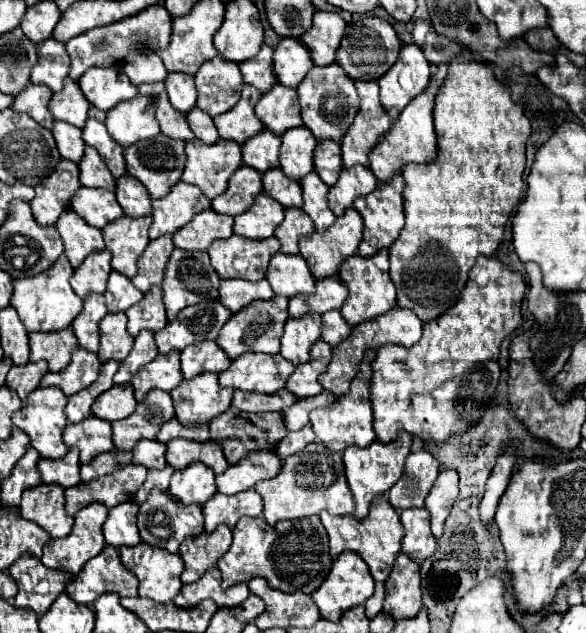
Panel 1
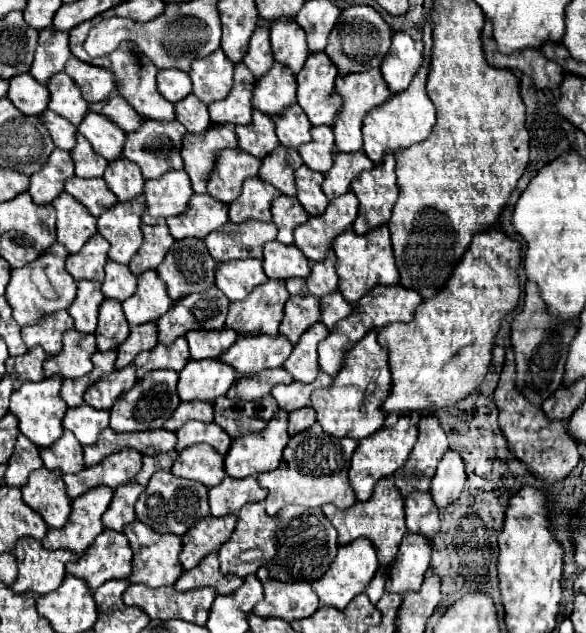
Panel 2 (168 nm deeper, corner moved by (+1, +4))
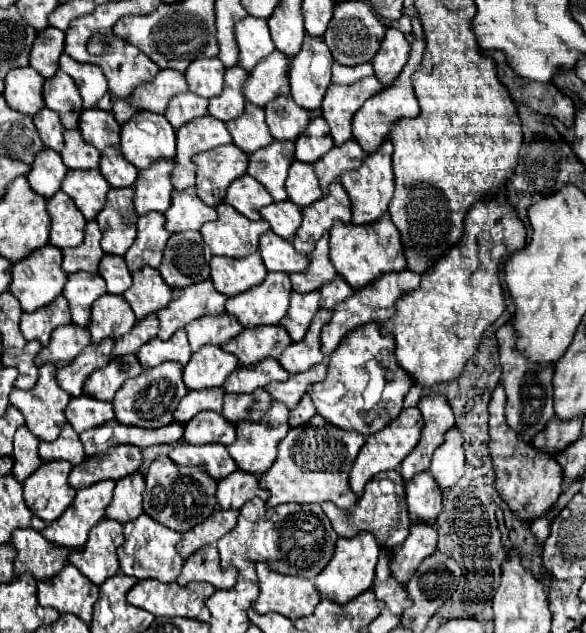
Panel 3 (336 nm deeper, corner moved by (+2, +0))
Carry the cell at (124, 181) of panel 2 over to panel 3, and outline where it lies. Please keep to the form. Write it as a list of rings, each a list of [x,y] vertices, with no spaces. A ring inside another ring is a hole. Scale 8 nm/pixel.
[[[106,148],[100,158],[100,174],[112,188],[130,188],[138,178],[138,168],[134,168],[118,148]]]

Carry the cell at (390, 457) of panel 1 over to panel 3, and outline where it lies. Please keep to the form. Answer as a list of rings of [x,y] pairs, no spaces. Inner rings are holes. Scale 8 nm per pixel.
[[[404,408],[398,416],[398,420],[390,422],[382,432],[376,432],[374,436],[366,438],[366,444],[360,448],[360,454],[352,466],[350,472],[350,488],[356,496],[362,496],[362,490],[368,480],[372,480],[376,474],[386,470],[398,470],[400,462],[414,450],[414,446],[420,440],[420,428],[422,428],[422,414],[418,408]]]

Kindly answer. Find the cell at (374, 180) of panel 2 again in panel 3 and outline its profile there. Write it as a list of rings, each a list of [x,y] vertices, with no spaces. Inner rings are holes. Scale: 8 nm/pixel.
[[[386,140],[374,154],[366,156],[364,164],[358,170],[344,172],[340,178],[342,186],[346,188],[350,200],[352,200],[352,222],[356,226],[372,224],[380,216],[386,214],[388,204],[394,194],[394,172],[392,172],[392,142]]]

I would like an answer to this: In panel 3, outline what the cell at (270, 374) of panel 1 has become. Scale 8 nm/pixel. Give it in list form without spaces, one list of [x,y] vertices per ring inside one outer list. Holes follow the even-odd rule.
[[[270,326],[270,328],[252,328],[242,330],[234,340],[222,346],[224,352],[234,354],[242,366],[258,364],[264,358],[276,358],[282,356],[282,352],[290,346],[290,336],[282,326]]]

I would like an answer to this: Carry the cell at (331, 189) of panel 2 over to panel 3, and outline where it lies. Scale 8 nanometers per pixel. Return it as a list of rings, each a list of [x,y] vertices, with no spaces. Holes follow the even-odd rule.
[[[346,142],[342,146],[334,146],[328,154],[324,154],[316,164],[314,172],[320,180],[320,188],[326,194],[330,190],[332,182],[338,182],[342,172],[350,172],[358,166],[362,166],[364,152],[358,146],[358,142]]]

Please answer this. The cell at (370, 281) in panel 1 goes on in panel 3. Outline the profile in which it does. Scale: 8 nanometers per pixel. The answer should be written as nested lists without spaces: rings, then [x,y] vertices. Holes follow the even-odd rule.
[[[388,214],[366,226],[346,226],[342,222],[336,222],[330,232],[330,260],[336,272],[350,284],[352,290],[364,288],[366,284],[370,284],[370,280],[382,276],[382,272],[400,272],[402,268],[406,268],[400,234]]]

